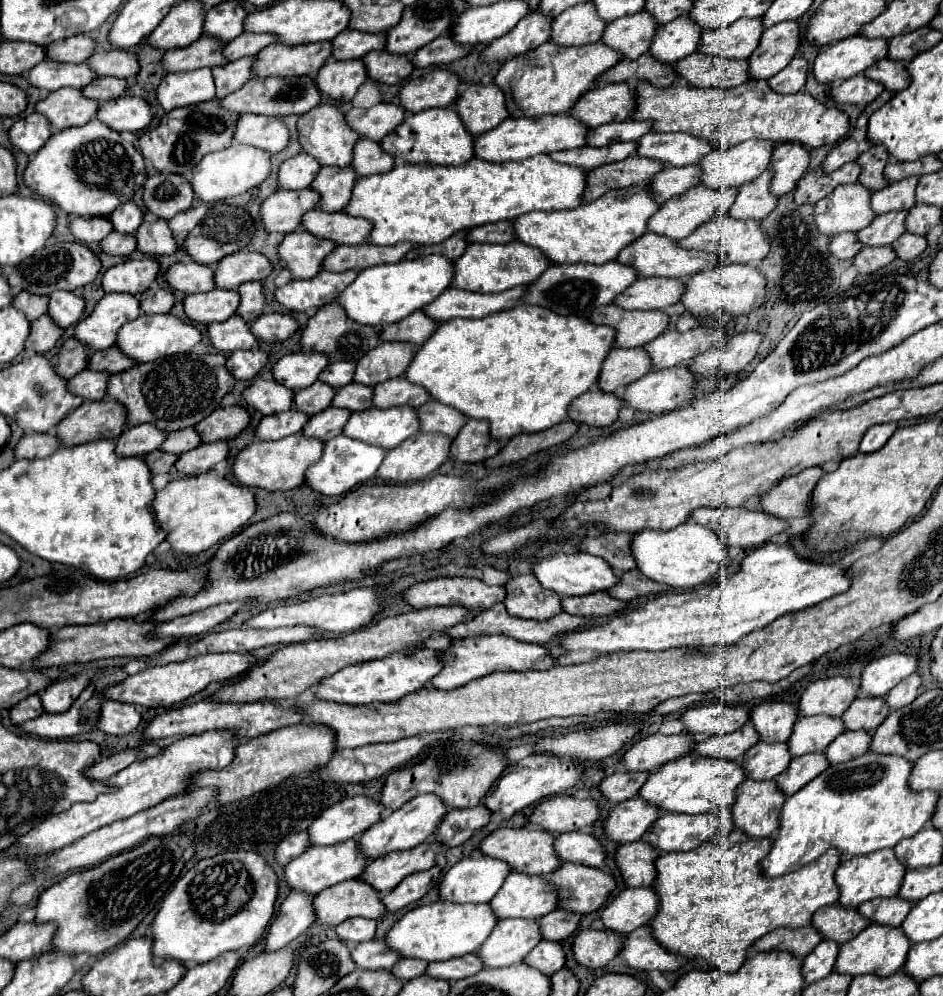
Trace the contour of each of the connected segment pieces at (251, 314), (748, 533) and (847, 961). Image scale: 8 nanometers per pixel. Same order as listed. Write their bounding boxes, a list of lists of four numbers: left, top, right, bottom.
[[237,282,265,324],[689,508,789,550],[835,924,911,976]]

